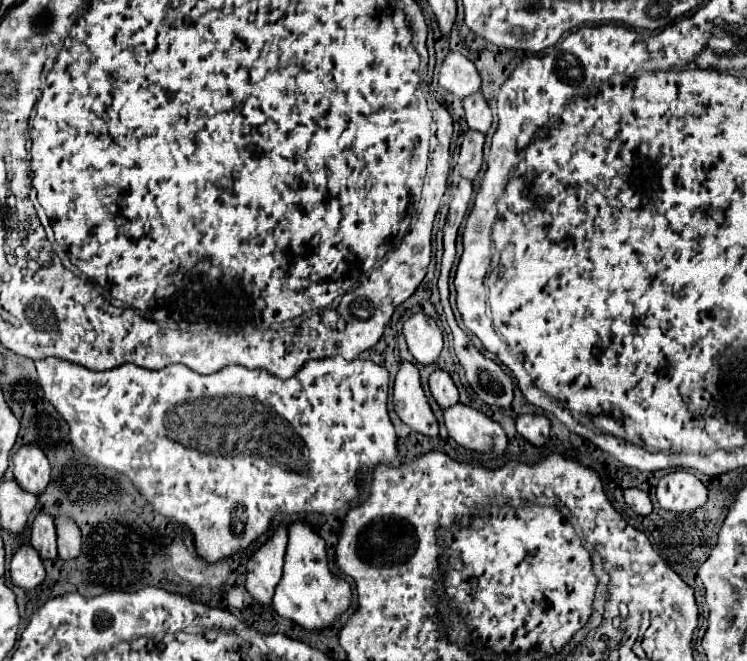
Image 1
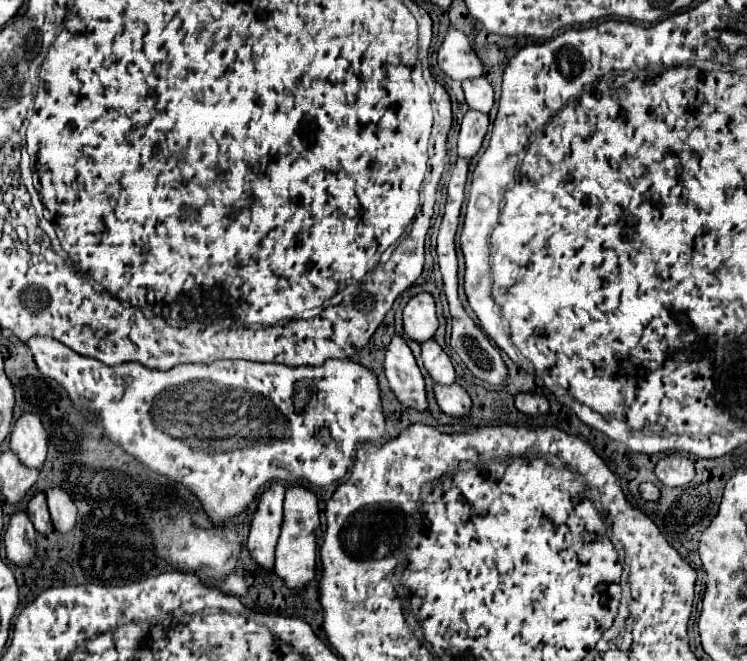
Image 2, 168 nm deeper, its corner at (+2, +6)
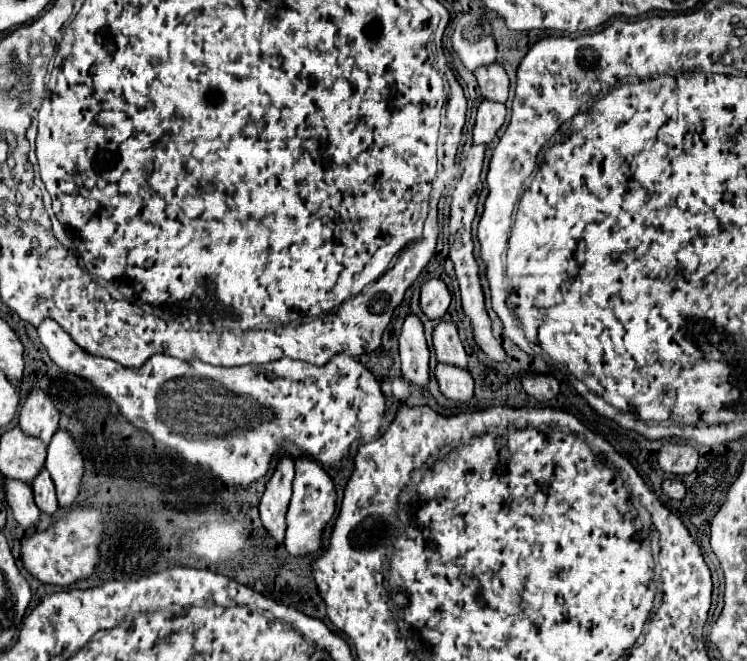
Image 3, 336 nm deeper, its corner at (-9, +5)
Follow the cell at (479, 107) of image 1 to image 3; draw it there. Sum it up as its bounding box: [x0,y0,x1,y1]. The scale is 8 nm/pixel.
[474,64,508,102]

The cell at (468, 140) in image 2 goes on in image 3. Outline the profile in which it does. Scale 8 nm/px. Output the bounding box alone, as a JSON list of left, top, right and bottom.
[474,102,506,144]

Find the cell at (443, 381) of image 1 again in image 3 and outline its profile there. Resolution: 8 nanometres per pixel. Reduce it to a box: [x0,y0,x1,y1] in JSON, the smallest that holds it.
[432,322,466,368]

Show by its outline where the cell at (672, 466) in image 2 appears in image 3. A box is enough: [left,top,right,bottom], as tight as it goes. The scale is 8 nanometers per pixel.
[658,444,698,476]

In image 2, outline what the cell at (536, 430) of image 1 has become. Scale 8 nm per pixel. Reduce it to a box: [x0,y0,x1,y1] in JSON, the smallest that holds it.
[515,393,549,415]

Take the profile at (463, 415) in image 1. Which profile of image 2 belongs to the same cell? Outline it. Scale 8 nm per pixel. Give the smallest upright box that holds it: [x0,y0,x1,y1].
[435,383,471,417]

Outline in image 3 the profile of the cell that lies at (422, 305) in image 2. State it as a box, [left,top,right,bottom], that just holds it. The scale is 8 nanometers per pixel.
[420,278,450,320]

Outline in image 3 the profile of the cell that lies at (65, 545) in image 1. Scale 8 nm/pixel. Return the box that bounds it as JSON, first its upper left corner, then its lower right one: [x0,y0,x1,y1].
[46,430,84,508]

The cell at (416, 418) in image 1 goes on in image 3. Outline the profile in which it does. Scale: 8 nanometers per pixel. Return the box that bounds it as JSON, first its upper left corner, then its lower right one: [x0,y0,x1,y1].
[400,314,430,388]

